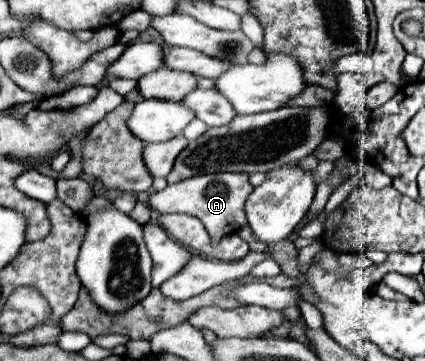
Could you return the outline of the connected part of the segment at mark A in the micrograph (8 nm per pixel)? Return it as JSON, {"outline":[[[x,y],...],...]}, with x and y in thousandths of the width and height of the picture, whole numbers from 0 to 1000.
{"outline":[[[508,476],[508,482],[475,482],[452,488],[428,504],[414,504],[405,515],[391,515],[381,532],[362,532],[348,548],[348,565],[358,582],[376,593],[447,593],[461,598],[499,654],[499,665],[518,665],[532,648],[560,643],[579,620],[574,593],[574,560],[588,543],[598,521],[584,504],[584,482],[555,482],[555,476]]]}

